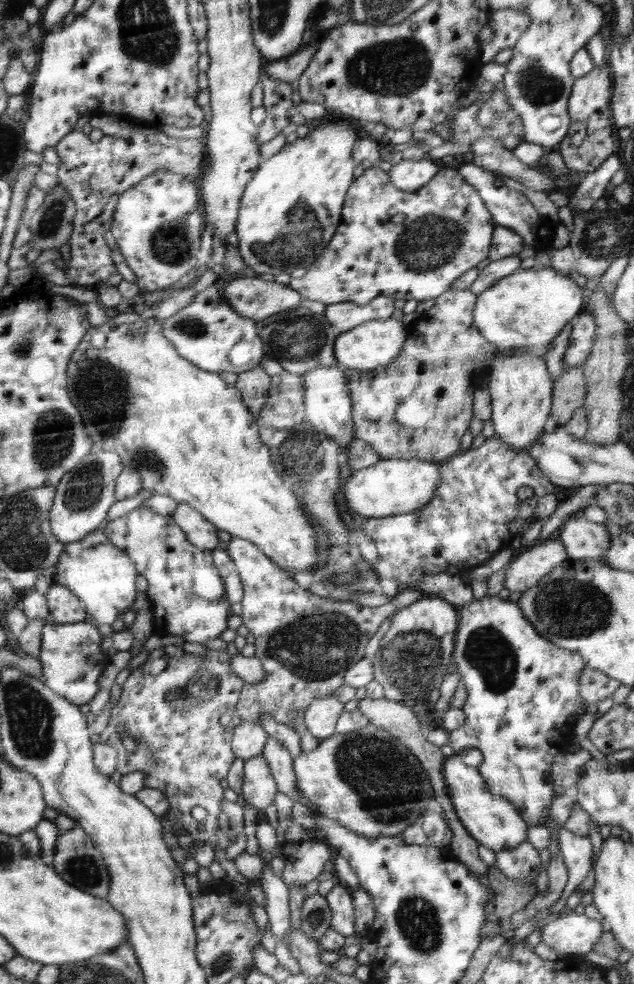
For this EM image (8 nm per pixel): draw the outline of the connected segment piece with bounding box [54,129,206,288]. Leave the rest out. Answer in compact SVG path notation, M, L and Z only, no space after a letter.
M141 129L128 138L111 136L92 142L88 135L72 130L54 150L60 159L57 177L60 184L69 190L77 208L66 247L68 269L64 271L72 285L83 288L94 287L119 272L112 261L112 251L104 241L104 234L110 230L118 200L128 188L158 170L190 176L199 182L206 169L205 137L181 139L168 131L154 134Z

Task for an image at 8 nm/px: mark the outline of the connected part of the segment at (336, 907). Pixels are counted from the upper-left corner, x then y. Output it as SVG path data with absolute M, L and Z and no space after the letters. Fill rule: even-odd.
M337 882L325 899L333 914L331 928L350 939L355 934L355 908L351 890Z

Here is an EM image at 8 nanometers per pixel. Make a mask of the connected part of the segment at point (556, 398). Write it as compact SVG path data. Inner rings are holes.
M583 364L569 368L553 381L551 419L554 422L564 426L577 408L583 406L587 383Z

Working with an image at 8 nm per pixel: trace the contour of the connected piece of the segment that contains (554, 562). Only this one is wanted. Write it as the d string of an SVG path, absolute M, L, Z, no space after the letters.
M548 539L522 552L506 570L503 588L523 593L568 559L562 541Z

